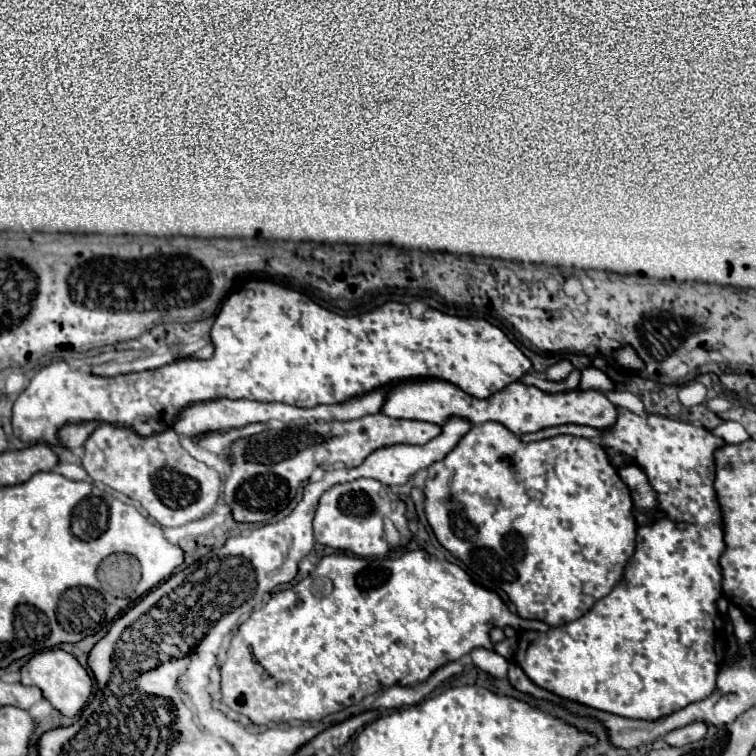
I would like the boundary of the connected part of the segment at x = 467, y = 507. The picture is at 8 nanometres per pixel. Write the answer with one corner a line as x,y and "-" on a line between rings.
486,422
486,424
472,426
470,432
456,444
456,448
444,460
434,462
428,468
428,476
426,476
426,484
424,484
424,498
426,498
424,514
428,518
428,524
434,532
434,536
452,556
456,556
458,560
464,562
470,576
476,578
478,582
482,582
482,572
488,574
488,580
500,584
500,588
516,604
518,616
528,618
528,620
542,620
548,626
562,626
566,622
578,620
584,612
588,612
588,608
592,608
592,604
596,604
600,598
604,598
622,580
624,564
634,554
634,546
636,546
634,544
636,520
634,520
634,504
632,504
630,488
622,482
616,468
610,464
610,458
604,452
604,448
588,438
560,434
560,436
524,444
518,436
508,432
508,428
504,428
502,424

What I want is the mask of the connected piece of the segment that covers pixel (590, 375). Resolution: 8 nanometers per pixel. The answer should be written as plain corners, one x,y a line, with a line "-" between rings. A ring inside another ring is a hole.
584,368
580,384
578,384
578,390
610,392
610,390
614,390
614,384
608,380
608,376
602,374
602,370
598,370
598,368

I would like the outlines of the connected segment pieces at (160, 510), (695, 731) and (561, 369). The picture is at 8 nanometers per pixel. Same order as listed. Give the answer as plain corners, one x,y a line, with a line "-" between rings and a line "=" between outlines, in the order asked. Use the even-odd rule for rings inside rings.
100,424
84,442
82,466
94,482
102,482
140,502
160,526
184,526
204,518
212,514
220,498
220,474
192,458
172,428
160,432
160,436
144,438
130,428
=
692,722
688,726
682,726
678,730
672,730
664,736
664,740
670,744
670,746
684,746
684,744
690,744
690,742
696,742
696,740
702,740
704,734
706,734
706,722
=
562,360
562,362
558,362
558,364
554,364
554,366
550,366
550,368
546,370
546,380
550,380
550,382
566,380
572,370
574,370
574,366
572,366
568,360

